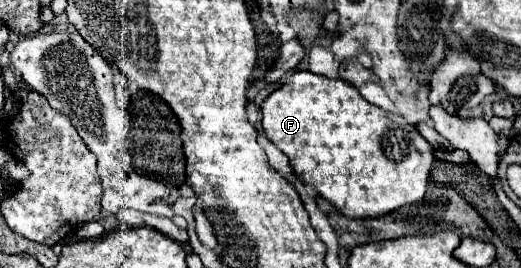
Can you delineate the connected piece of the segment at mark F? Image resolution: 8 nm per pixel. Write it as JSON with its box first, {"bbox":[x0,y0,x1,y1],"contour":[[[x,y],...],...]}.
{"bbox":[260,71,434,217],"contour":[[[296,71],[262,101],[260,109],[266,137],[288,155],[294,173],[346,217],[380,217],[424,197],[434,161],[432,147],[416,131],[416,127],[408,125],[400,115],[368,103],[354,85],[342,79],[314,75],[310,71]]]}

